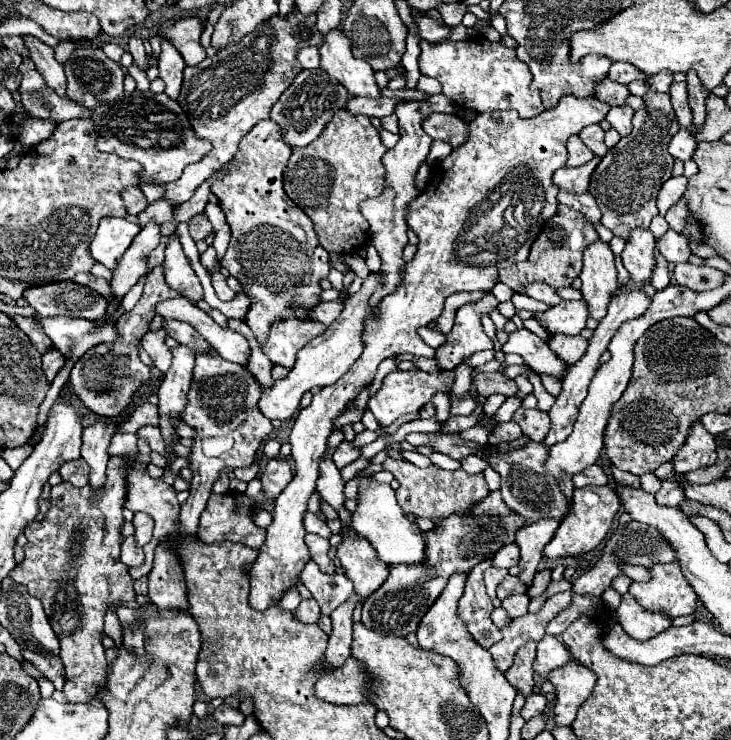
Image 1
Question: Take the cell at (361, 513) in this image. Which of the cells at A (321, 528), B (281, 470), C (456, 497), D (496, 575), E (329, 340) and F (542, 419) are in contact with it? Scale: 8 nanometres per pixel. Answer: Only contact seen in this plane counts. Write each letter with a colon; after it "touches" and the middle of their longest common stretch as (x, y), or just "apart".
A: apart
B: apart
C: touches (399, 505)
D: apart
E: apart
F: apart

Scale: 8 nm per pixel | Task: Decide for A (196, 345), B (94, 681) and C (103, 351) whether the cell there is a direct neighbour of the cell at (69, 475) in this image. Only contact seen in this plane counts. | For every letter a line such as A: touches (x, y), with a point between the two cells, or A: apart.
A: apart
B: touches (74, 485)
C: apart

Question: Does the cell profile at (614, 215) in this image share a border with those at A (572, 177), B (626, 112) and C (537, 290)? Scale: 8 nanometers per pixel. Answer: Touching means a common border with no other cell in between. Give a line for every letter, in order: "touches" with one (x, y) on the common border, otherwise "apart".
A: touches (591, 173)
B: touches (631, 125)
C: apart

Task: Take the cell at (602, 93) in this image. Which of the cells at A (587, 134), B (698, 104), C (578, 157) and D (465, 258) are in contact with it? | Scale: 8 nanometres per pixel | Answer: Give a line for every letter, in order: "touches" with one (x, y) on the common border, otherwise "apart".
A: apart
B: apart
C: apart
D: touches (601, 100)

